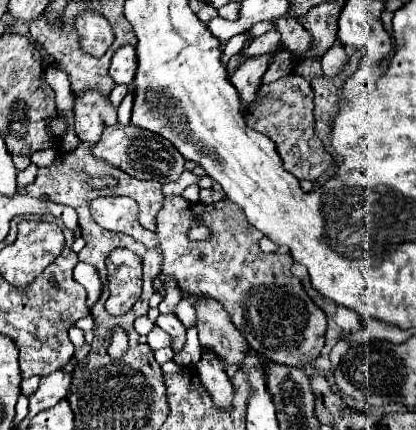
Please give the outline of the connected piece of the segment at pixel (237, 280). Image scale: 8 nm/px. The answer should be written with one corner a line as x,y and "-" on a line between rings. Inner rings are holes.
98,197
90,203
90,213
102,229
126,233
150,249
160,245
164,253
162,273
174,275
186,293
218,301
248,345
264,359
280,365
306,365
320,355
324,347
326,313
314,305
300,279
290,273
290,267
294,265
292,255
262,253
258,241
264,235
248,223
242,207
234,205
230,199
204,207
200,203
188,205
182,197
166,197
156,219
158,231
154,233
138,223
138,205
130,197
-
192,217
202,217
202,223
210,229
210,241
186,239

